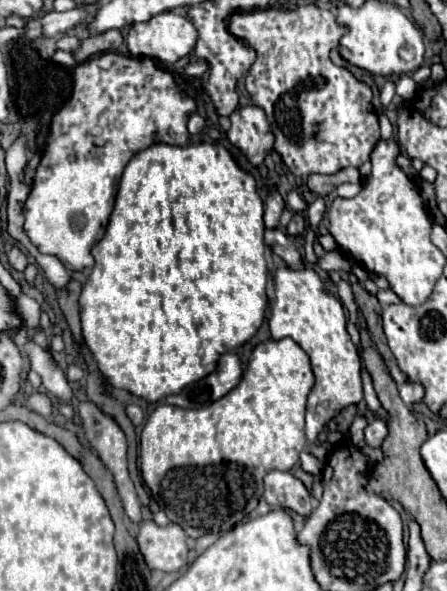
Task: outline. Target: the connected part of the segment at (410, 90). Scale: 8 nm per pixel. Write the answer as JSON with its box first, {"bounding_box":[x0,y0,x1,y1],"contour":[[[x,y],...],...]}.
{"bounding_box":[396,74,416,100],"contour":[[[402,74],[396,82],[396,94],[404,96],[402,100],[412,100],[416,96],[416,84],[408,74]]]}

